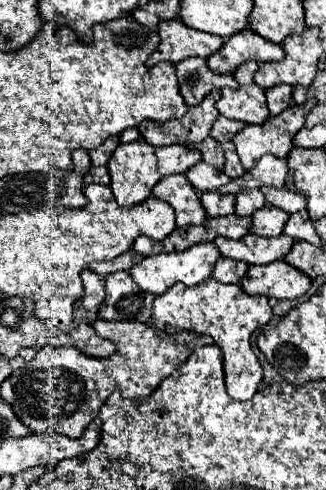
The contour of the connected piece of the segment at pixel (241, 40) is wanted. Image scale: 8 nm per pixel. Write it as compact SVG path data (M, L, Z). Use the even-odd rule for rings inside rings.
M246 28L226 38L222 50L214 52L214 56L210 56L206 62L212 72L226 74L226 72L234 72L236 66L240 66L246 60L264 64L270 60L282 60L282 54L284 50L278 44L268 42L256 32L252 32L250 28Z

